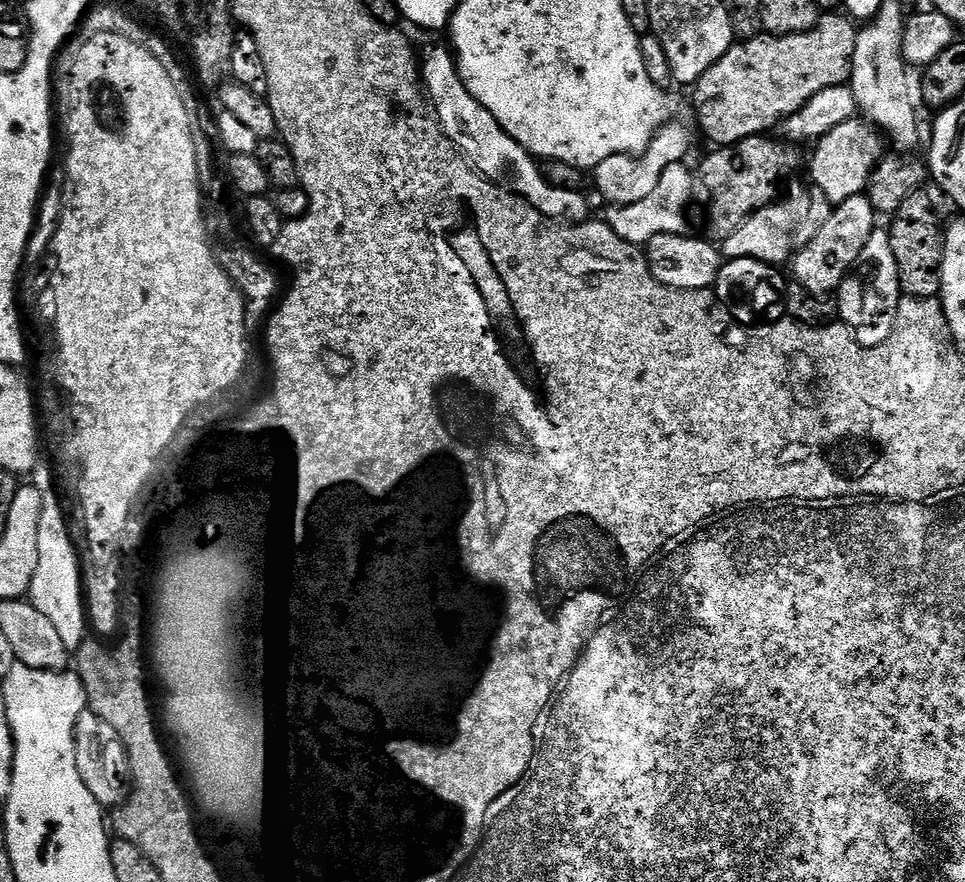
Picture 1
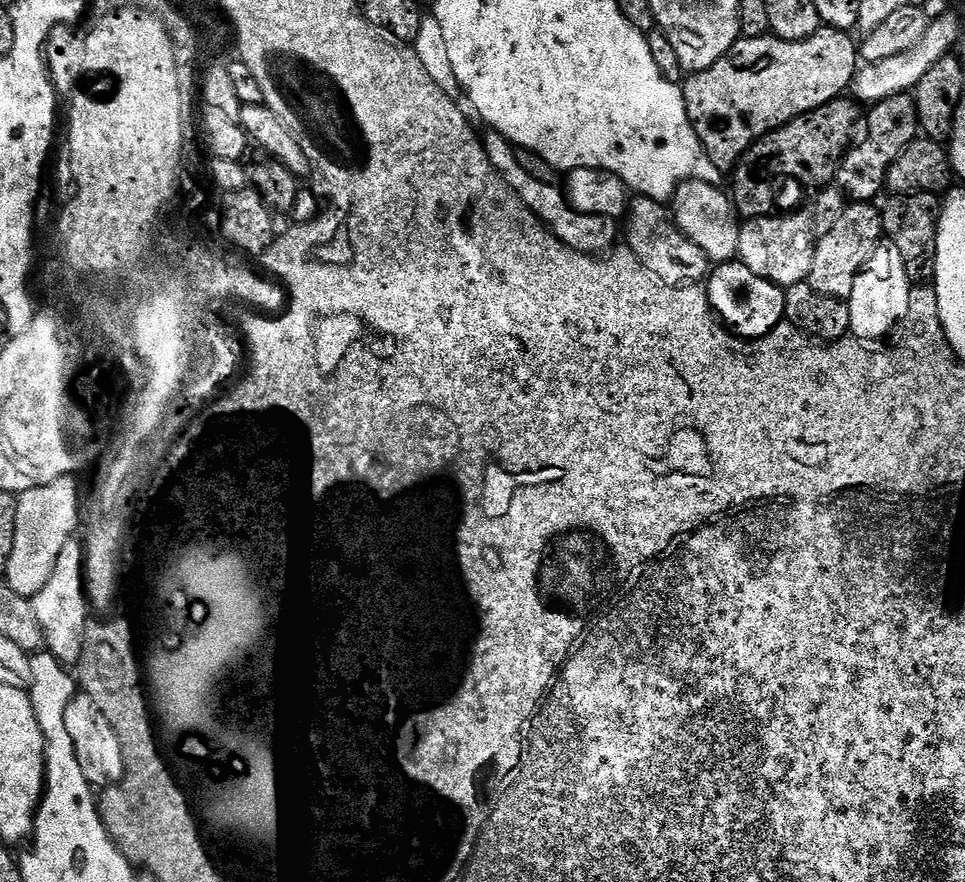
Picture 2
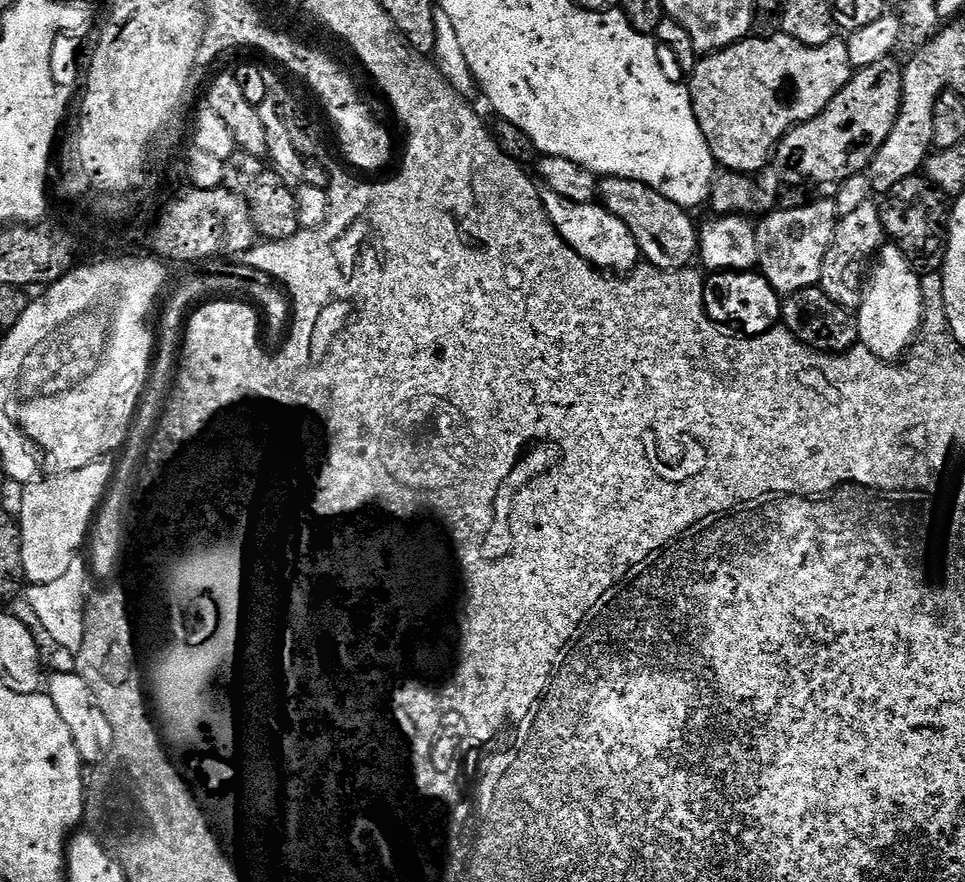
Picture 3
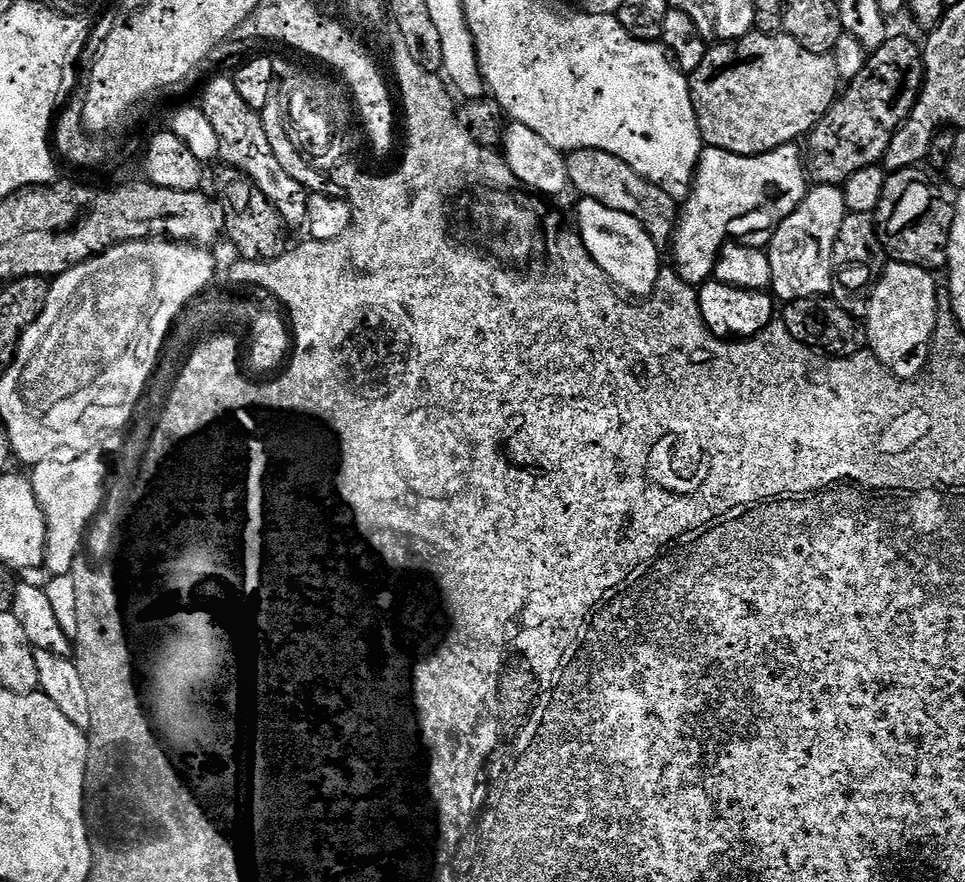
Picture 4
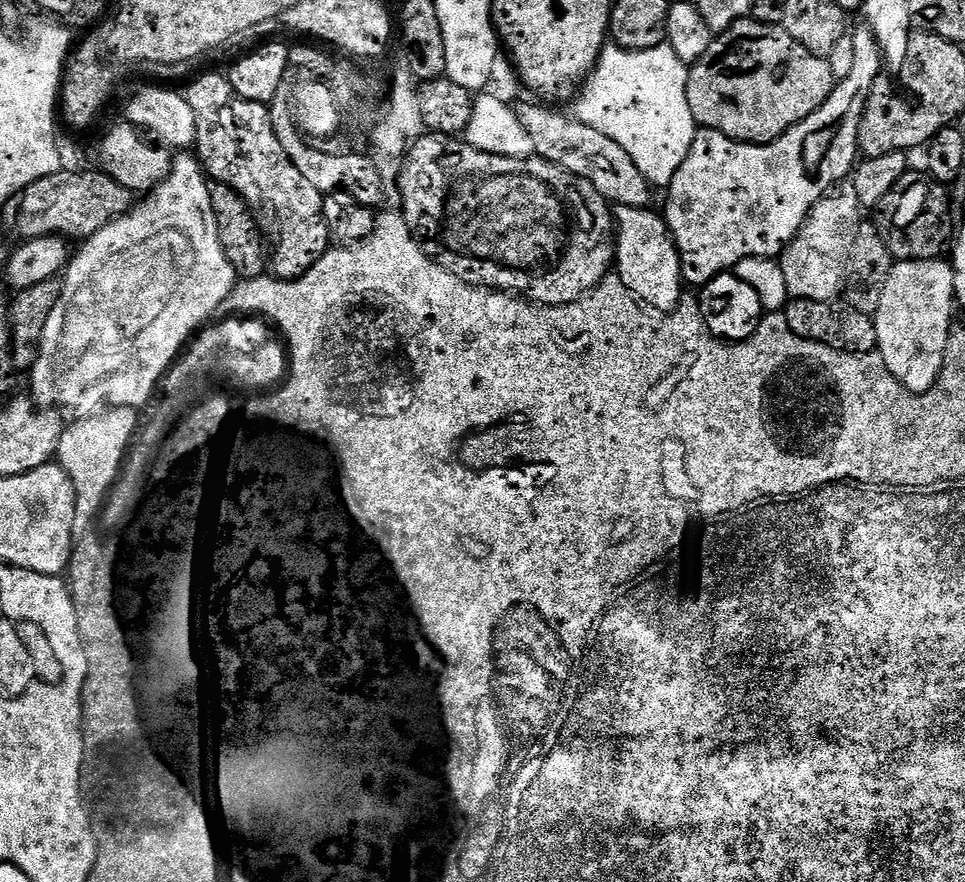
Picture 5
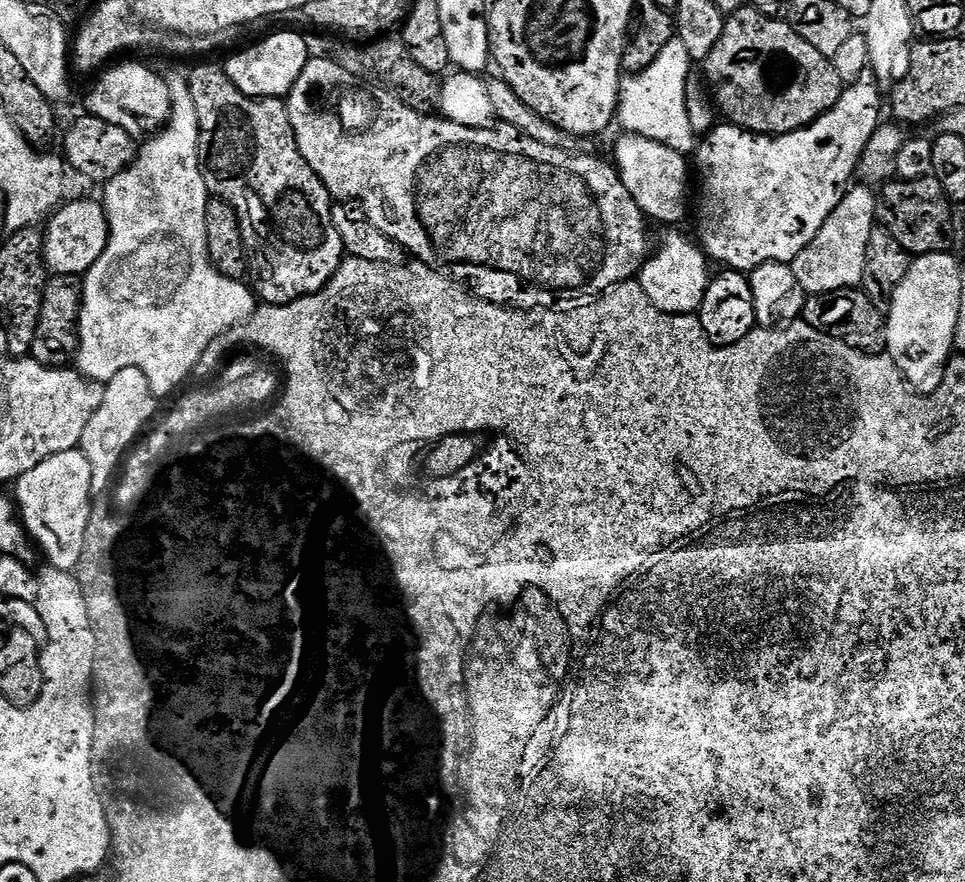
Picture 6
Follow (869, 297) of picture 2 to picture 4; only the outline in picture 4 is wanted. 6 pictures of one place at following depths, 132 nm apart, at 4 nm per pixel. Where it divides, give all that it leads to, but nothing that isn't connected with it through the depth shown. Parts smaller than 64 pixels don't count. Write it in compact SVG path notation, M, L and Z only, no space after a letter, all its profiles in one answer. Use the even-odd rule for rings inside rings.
M889 263L871 293L866 319L866 344L875 352L876 359L885 368L895 369L895 364L908 360L919 348L929 347L936 331L936 290L938 281L926 268L909 264Z

